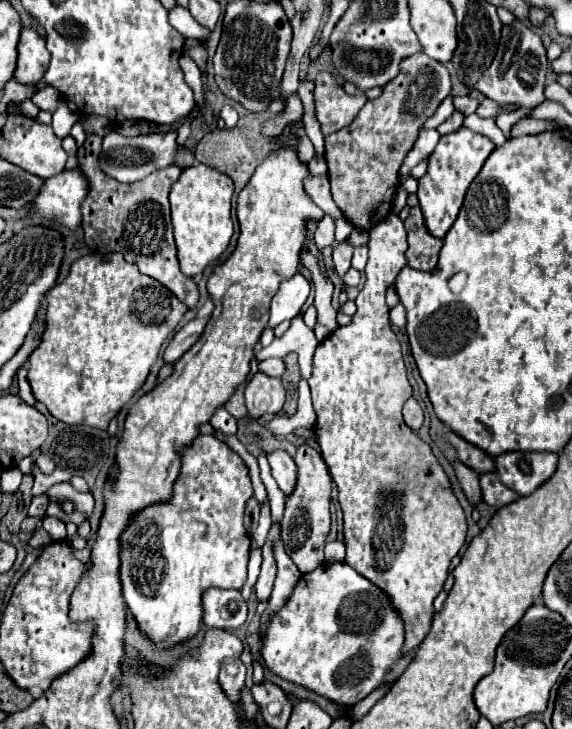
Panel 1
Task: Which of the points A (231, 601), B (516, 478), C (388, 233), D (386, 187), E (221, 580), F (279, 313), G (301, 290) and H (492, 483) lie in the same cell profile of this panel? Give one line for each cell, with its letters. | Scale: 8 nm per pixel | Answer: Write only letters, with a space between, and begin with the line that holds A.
A
B
C
D
E
F G
H

